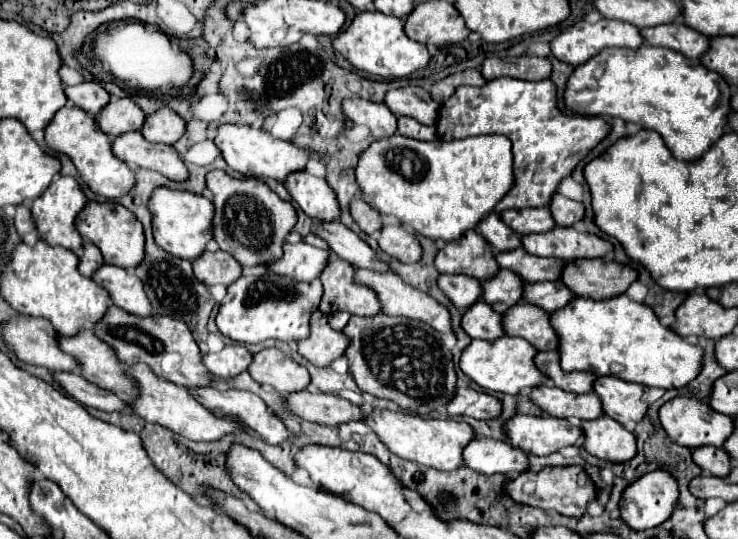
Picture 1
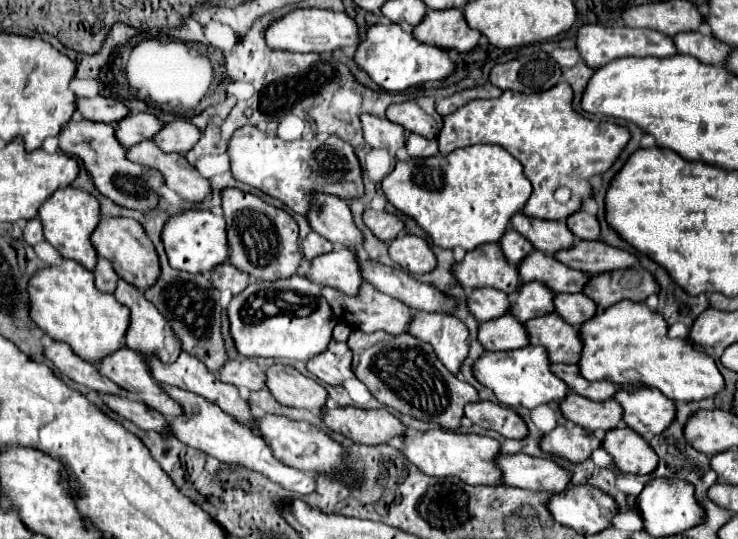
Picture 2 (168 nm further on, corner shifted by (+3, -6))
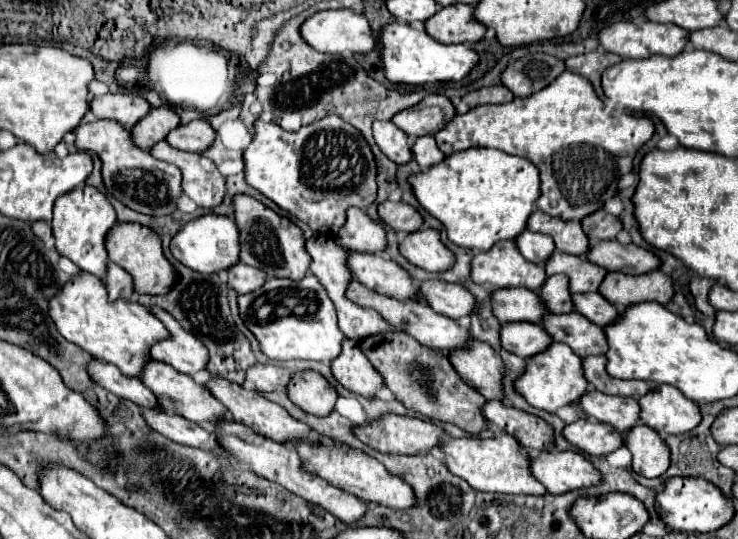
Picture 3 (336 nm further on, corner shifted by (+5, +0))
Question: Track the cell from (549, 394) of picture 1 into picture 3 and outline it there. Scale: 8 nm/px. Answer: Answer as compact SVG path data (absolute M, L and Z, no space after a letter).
M592 389L590 393L584 393L580 397L578 405L586 413L586 417L592 417L606 425L614 425L618 433L628 431L632 425L640 421L640 405L634 397L614 397Z

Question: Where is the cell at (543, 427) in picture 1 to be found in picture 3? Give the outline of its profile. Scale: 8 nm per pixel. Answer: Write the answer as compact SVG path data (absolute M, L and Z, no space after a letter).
M578 419L562 429L562 435L568 443L578 447L580 451L588 455L606 455L618 447L624 445L622 435L614 431L610 425L598 423L598 421L586 421Z

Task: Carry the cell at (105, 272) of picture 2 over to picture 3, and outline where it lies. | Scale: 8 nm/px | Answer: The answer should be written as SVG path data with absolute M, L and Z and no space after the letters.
M108 263L106 275L108 275L106 289L108 289L110 301L114 301L114 299L132 299L132 295L134 295L132 277L122 267L118 267L116 263Z

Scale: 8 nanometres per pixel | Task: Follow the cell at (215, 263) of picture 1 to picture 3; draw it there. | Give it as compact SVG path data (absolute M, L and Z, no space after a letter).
M234 263L228 269L228 285L232 289L236 289L240 295L250 293L250 291L262 287L264 281L266 281L266 273L262 273L256 267L244 265L244 263Z

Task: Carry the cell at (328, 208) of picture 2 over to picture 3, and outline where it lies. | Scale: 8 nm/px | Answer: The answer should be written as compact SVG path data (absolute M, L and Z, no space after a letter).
M350 207L346 211L346 225L340 229L334 241L338 241L338 245L344 245L344 249L350 251L382 253L386 247L386 233L380 223L374 223L366 215L366 211Z

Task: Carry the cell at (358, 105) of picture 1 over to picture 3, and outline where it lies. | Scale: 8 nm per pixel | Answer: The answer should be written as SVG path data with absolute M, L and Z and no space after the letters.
M374 121L372 131L376 145L388 159L394 163L406 163L412 159L408 135L402 133L402 129L398 129L392 121Z

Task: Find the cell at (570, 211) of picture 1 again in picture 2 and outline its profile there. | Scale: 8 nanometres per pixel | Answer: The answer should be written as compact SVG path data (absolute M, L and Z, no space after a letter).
M578 211L578 215L572 215L566 219L566 225L568 229L574 231L574 235L578 239L586 239L586 241L594 241L600 237L600 223L598 223L598 217L594 215L594 221L592 221L592 215L586 213L586 211Z

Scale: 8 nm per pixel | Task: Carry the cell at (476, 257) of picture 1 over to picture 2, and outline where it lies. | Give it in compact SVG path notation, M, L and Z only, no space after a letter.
M488 243L488 247L480 247L480 251L468 251L466 257L456 263L456 279L466 291L494 287L508 295L516 293L522 285L518 267L504 259L498 243Z

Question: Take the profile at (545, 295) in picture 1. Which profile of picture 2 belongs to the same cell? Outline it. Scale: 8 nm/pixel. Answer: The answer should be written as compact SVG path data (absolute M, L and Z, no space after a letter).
M558 293L554 297L554 303L556 313L574 327L580 327L598 313L598 305L584 293Z

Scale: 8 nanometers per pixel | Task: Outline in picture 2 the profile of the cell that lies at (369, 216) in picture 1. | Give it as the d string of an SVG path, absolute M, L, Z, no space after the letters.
M366 209L364 211L364 223L372 229L372 233L380 241L386 241L386 243L396 239L396 235L400 235L404 231L404 223L396 215L388 213L388 211Z

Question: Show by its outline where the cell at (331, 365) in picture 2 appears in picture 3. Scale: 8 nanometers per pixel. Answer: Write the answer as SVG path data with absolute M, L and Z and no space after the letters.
M342 341L342 353L330 363L336 381L358 395L372 397L382 387L380 373L372 367L356 341Z

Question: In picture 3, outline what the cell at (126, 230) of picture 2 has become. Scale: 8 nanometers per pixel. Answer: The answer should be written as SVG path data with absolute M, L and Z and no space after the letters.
M116 223L114 229L110 229L110 233L106 235L106 249L108 249L108 257L134 277L136 293L164 295L174 285L174 279L176 279L174 267L164 257L160 239L150 227L144 227L138 223Z

